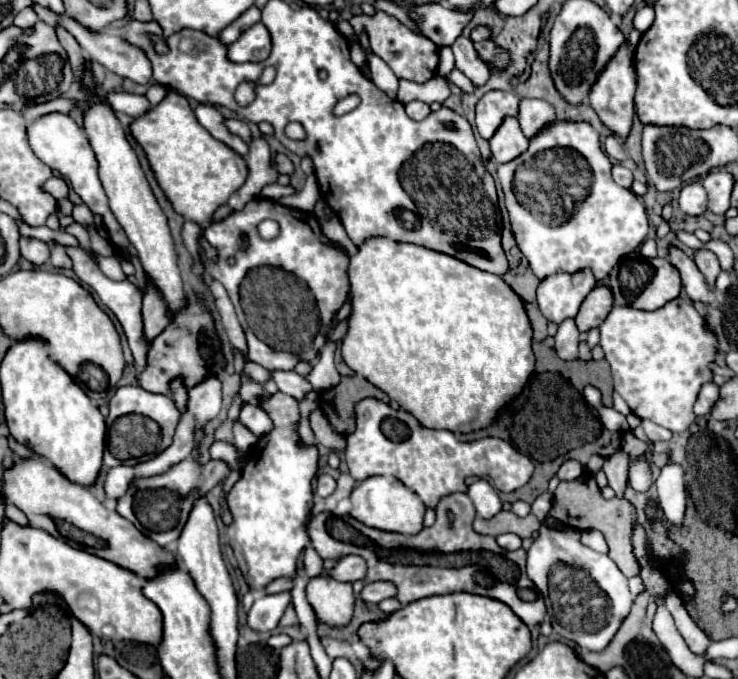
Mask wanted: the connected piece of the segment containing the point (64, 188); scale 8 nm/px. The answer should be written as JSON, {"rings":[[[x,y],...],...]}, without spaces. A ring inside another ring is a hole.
{"rings":[[[60,176],[48,178],[48,180],[44,182],[44,186],[46,186],[46,192],[52,194],[56,200],[62,200],[62,198],[68,196],[68,184],[66,184]]]}

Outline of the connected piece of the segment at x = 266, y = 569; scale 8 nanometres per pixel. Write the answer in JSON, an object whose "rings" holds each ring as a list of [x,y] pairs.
{"rings":[[[282,392],[274,394],[270,400],[262,404],[262,408],[268,412],[268,416],[274,422],[274,428],[264,434],[258,444],[254,444],[246,454],[246,464],[242,468],[242,478],[232,486],[232,490],[226,496],[228,510],[232,514],[232,524],[228,526],[228,540],[234,548],[234,554],[238,558],[238,566],[244,574],[244,580],[248,582],[252,592],[262,592],[268,582],[284,576],[296,576],[296,562],[300,552],[308,544],[306,524],[310,520],[312,510],[312,480],[318,470],[318,450],[316,446],[302,446],[298,442],[298,402],[292,396],[286,396]]]}

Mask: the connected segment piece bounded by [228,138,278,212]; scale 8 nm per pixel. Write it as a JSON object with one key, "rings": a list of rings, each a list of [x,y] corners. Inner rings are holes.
{"rings":[[[254,138],[250,142],[250,152],[248,152],[248,168],[250,168],[250,176],[246,180],[246,184],[236,190],[230,200],[228,206],[236,212],[242,210],[252,198],[258,198],[260,190],[266,184],[272,184],[278,180],[278,170],[272,164],[272,154],[270,154],[270,146],[264,138]]]}

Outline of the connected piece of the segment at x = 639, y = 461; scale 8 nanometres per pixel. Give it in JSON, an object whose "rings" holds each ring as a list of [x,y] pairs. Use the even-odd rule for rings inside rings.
{"rings":[[[644,454],[630,456],[630,468],[628,470],[628,484],[636,492],[648,492],[654,480],[652,480],[650,462],[644,458]]]}

